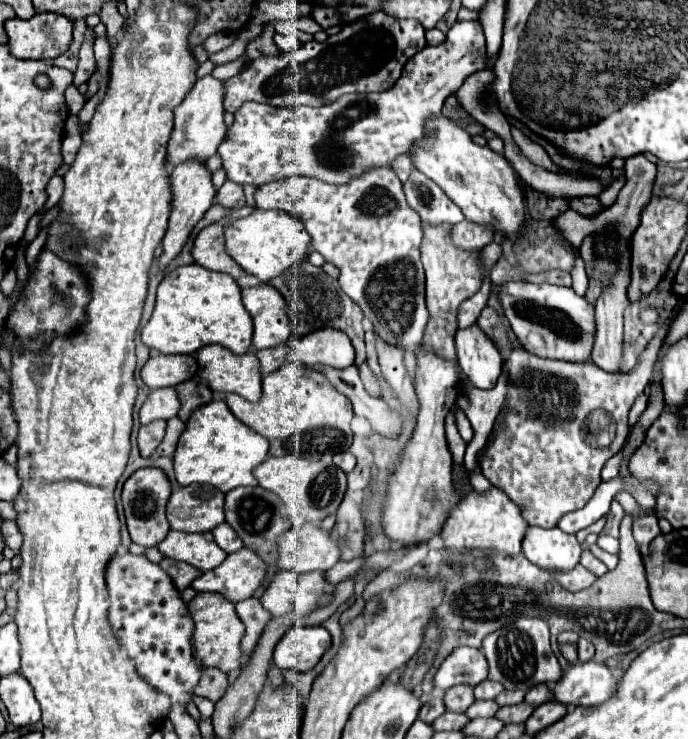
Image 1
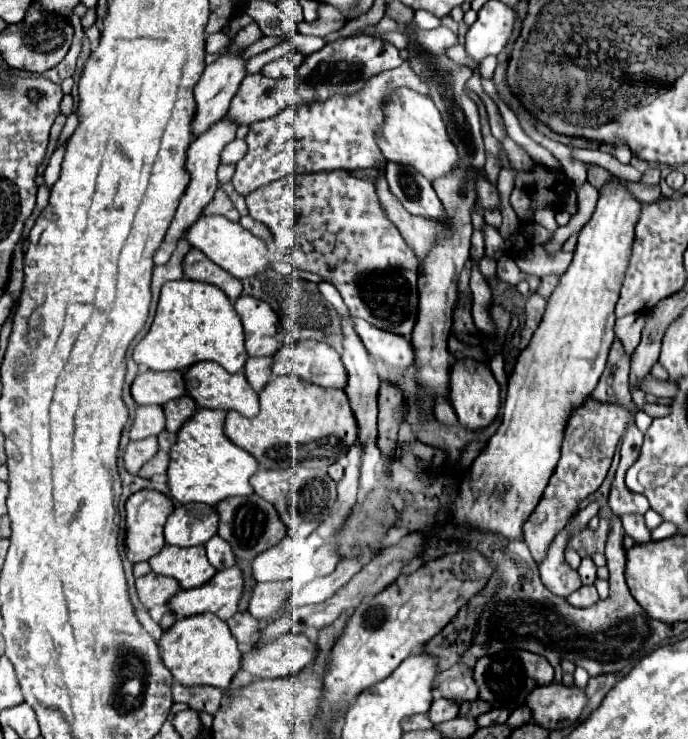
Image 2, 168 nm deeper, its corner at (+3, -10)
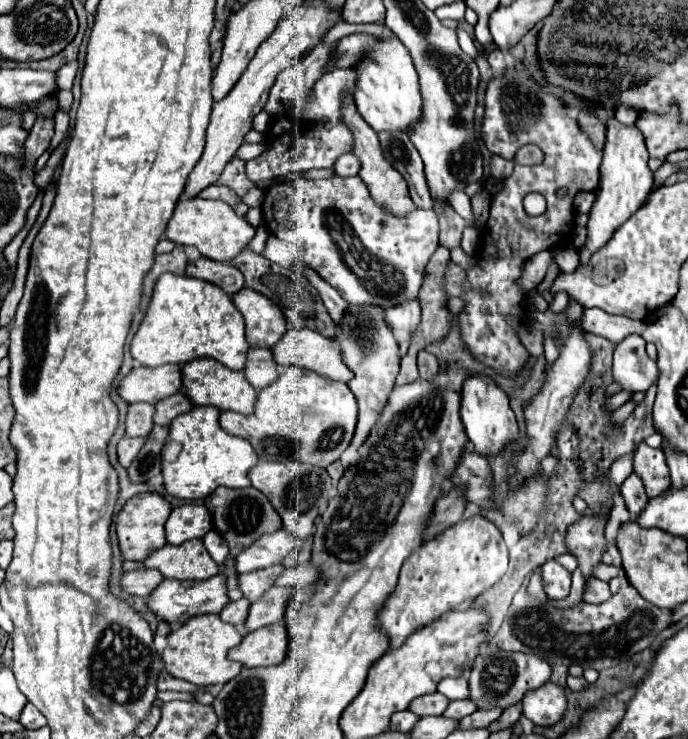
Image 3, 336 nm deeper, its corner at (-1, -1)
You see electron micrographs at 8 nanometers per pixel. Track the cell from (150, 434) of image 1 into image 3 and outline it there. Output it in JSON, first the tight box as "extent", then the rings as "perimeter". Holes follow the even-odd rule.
{"extent":[117,437,147,467],"perimeter":[[[123,437],[117,445],[117,455],[119,455],[119,463],[123,467],[129,467],[133,463],[133,459],[137,457],[137,451],[141,451],[141,447],[145,445],[147,437]]]}

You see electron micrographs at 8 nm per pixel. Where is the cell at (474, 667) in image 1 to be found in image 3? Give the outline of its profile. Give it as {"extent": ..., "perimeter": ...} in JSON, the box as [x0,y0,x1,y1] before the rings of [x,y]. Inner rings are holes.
{"extent":[437,677,469,699],"perimeter":[[[465,677],[443,679],[439,683],[437,691],[443,693],[445,697],[449,697],[449,699],[465,699],[465,697],[469,697],[469,685],[467,685],[467,679]]]}

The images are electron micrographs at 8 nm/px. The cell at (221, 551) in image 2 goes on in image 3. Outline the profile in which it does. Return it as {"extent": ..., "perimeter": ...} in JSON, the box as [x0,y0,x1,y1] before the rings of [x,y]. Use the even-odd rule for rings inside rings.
{"extent":[203,531,229,565],"perimeter":[[[209,531],[205,537],[203,537],[203,543],[205,543],[205,549],[209,551],[209,555],[213,557],[215,563],[219,565],[225,565],[227,557],[229,557],[229,545],[227,541],[219,535],[219,531]]]}

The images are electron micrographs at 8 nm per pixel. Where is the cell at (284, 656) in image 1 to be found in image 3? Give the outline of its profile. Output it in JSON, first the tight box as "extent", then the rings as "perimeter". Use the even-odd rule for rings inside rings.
{"extent":[229,623,289,667],"perimeter":[[[273,623],[251,631],[243,637],[241,645],[231,651],[229,659],[245,667],[269,667],[281,663],[289,651],[289,633],[285,623]]]}

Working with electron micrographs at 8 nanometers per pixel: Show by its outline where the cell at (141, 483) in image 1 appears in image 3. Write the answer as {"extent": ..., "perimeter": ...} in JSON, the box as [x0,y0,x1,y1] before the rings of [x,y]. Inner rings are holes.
{"extent":[117,493,171,561],"perimeter":[[[139,493],[131,497],[121,513],[117,515],[117,535],[119,535],[119,545],[123,551],[125,559],[131,561],[143,561],[147,559],[153,551],[161,549],[167,539],[165,539],[165,519],[171,515],[171,505],[165,497],[159,493]]]}

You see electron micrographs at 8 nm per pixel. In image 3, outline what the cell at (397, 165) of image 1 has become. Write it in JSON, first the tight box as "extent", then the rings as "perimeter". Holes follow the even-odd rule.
{"extent":[333,153,359,177],"perimeter":[[[353,153],[343,155],[341,159],[337,159],[337,165],[333,167],[333,171],[341,177],[349,177],[349,175],[357,175],[359,173],[359,161]]]}

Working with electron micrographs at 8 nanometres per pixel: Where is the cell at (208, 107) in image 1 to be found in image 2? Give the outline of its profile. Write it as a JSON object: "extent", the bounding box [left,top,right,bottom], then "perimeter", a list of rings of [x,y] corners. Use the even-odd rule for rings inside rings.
{"extent":[193,52,247,136],"perimeter":[[[233,52],[233,54],[219,56],[219,60],[215,60],[213,64],[209,64],[205,68],[201,80],[195,86],[195,100],[197,100],[197,114],[195,114],[195,120],[193,120],[193,134],[195,136],[203,134],[209,126],[219,122],[221,116],[227,114],[231,98],[235,96],[241,80],[247,76],[245,64],[247,64],[247,60],[241,56],[241,52]]]}

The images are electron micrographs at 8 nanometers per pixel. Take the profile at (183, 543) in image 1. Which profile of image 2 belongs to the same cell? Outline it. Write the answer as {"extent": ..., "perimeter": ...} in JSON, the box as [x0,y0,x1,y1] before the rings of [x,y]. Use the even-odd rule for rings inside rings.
{"extent":[149,546,215,590],"perimeter":[[[165,546],[157,556],[149,560],[149,566],[155,574],[175,578],[183,590],[203,586],[215,574],[215,568],[209,564],[203,546]]]}

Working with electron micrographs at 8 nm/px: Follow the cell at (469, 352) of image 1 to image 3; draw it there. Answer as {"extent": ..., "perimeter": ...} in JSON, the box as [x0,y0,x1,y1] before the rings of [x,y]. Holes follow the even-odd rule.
{"extent":[461,375,517,455],"perimeter":[[[471,375],[465,379],[461,389],[461,421],[465,425],[465,433],[475,445],[479,455],[497,455],[505,443],[517,437],[517,421],[515,413],[509,407],[509,399],[505,391],[497,383],[487,383],[479,375]]]}

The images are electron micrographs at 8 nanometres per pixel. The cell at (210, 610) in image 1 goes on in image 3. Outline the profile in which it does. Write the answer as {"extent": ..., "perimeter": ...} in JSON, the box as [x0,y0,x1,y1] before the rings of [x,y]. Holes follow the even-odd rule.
{"extent":[161,613,243,685],"perimeter":[[[205,613],[191,617],[181,627],[173,629],[167,635],[167,647],[161,653],[165,671],[169,671],[173,677],[185,679],[195,685],[217,685],[227,683],[233,677],[237,677],[243,669],[241,663],[229,659],[229,651],[241,643],[241,635],[229,625],[219,619],[219,615]]]}

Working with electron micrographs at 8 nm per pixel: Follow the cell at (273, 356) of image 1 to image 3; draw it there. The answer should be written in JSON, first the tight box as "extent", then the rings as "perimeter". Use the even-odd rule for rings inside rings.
{"extent":[245,349,279,391],"perimeter":[[[249,349],[245,377],[255,387],[255,391],[261,391],[279,377],[279,369],[271,355],[271,349]]]}

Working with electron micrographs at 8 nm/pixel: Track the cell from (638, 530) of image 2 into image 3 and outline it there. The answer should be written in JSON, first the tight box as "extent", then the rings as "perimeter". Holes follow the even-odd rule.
{"extent":[621,473,649,519],"perimeter":[[[631,473],[631,475],[625,479],[625,483],[621,485],[621,495],[623,495],[623,499],[625,499],[625,505],[627,505],[629,513],[631,513],[635,519],[645,511],[645,507],[647,507],[647,503],[649,503],[649,497],[645,495],[643,483],[641,483],[641,479],[639,479],[635,473]]]}

